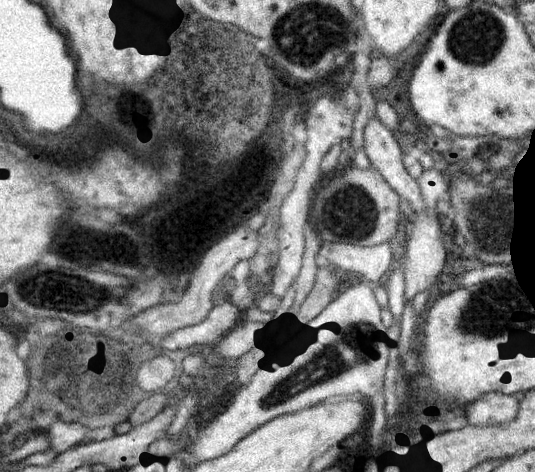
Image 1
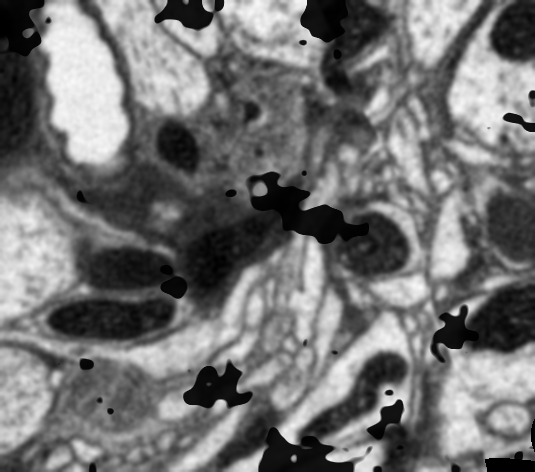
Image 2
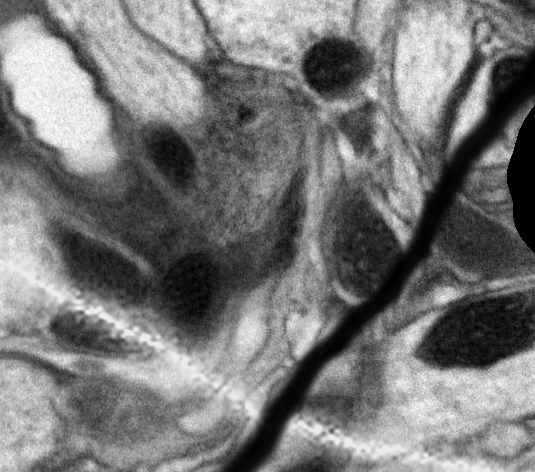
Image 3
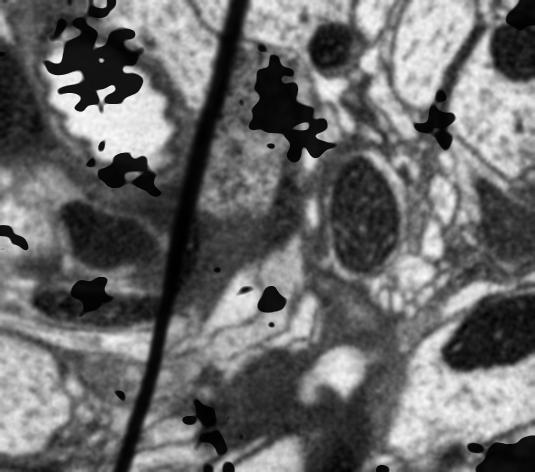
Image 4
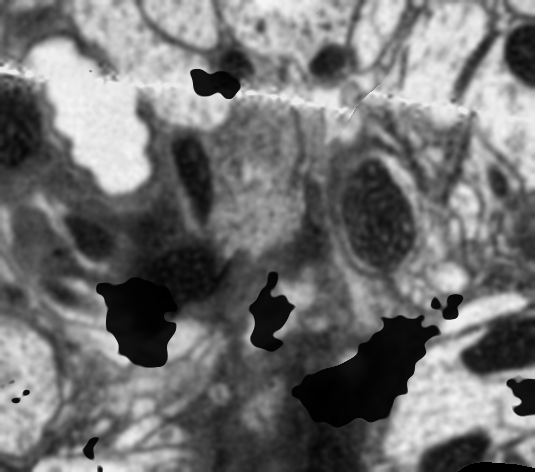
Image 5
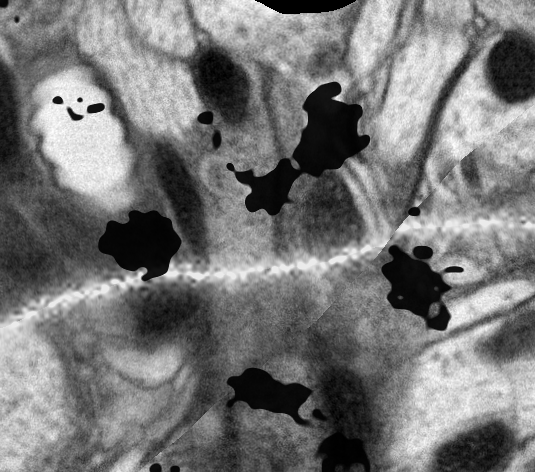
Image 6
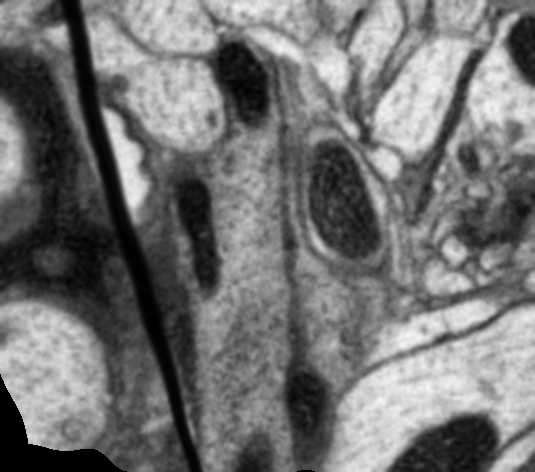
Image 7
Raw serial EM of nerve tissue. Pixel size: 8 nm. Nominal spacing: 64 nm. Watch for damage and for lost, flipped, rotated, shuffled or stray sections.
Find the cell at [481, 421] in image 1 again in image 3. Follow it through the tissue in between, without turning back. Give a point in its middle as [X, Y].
[505, 439]

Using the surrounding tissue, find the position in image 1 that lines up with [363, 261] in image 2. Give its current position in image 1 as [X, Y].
[339, 228]

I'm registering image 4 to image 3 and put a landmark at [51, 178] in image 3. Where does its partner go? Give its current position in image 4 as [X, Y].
[79, 166]

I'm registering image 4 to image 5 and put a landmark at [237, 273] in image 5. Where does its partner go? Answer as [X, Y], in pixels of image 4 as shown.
[206, 266]

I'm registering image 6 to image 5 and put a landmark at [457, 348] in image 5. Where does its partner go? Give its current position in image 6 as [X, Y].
[470, 340]

